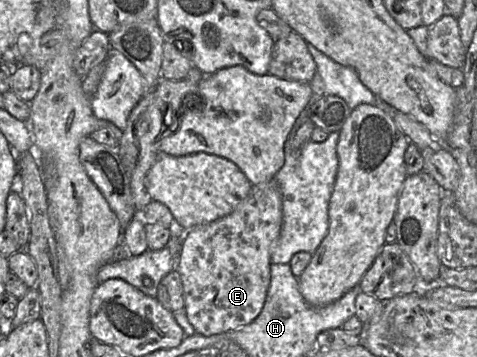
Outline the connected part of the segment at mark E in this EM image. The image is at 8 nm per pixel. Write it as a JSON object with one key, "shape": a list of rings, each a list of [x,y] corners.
{"shape":[[[275,179],[252,185],[249,195],[228,215],[185,231],[176,270],[184,292],[184,309],[196,333],[211,336],[250,324],[261,312],[270,286],[270,251],[282,225],[282,195]]]}

